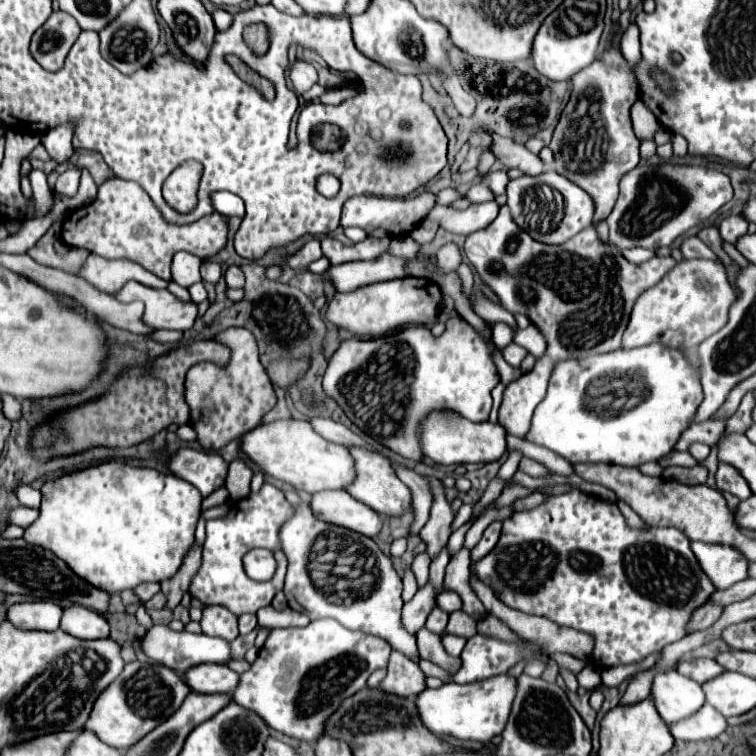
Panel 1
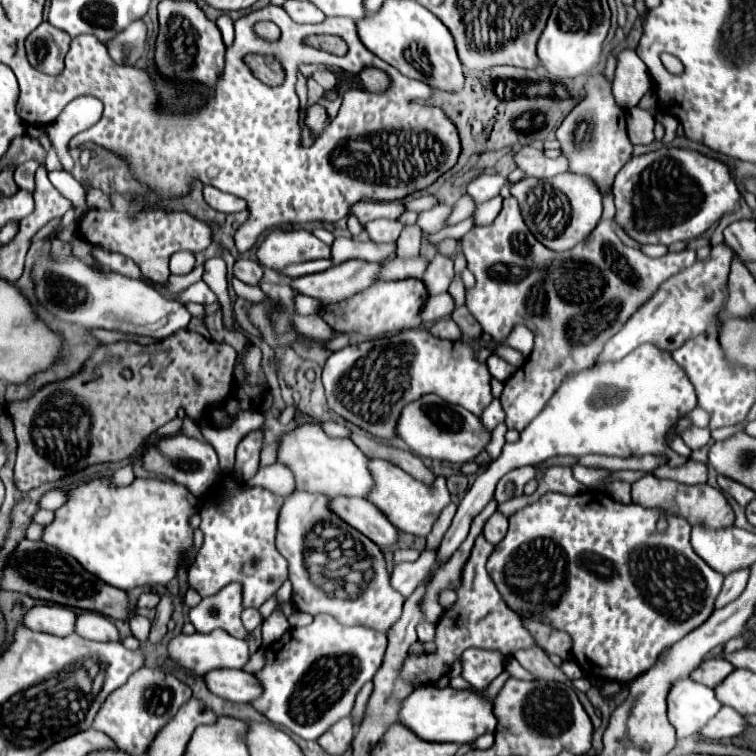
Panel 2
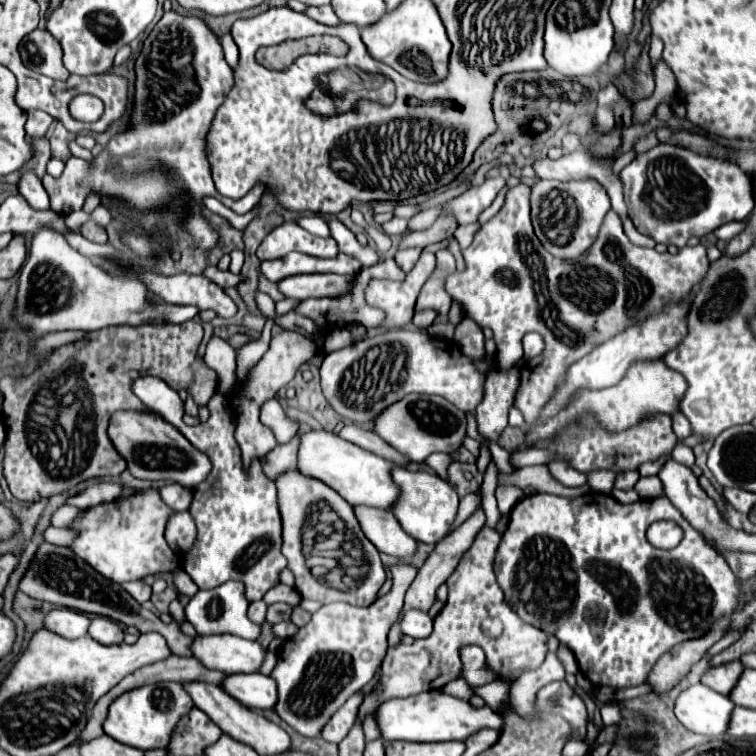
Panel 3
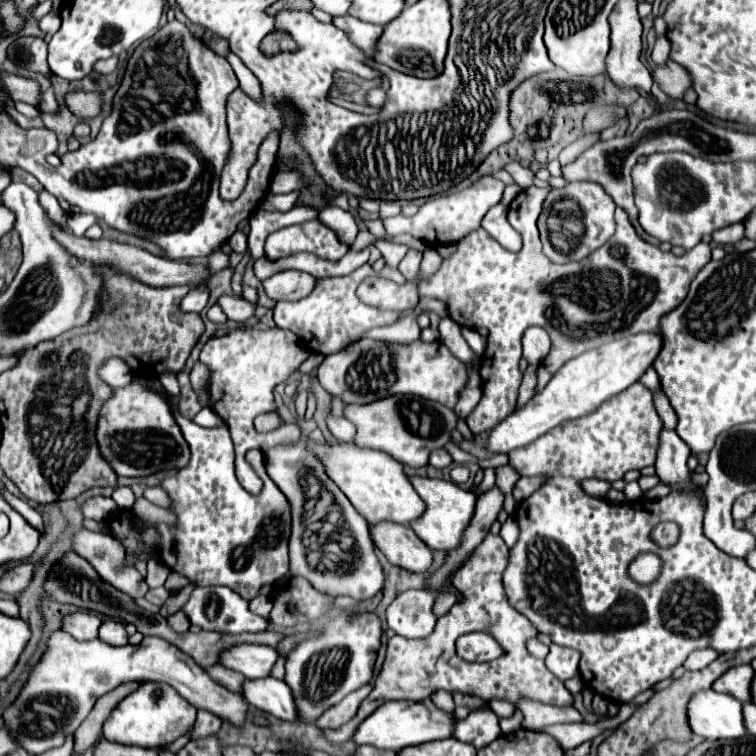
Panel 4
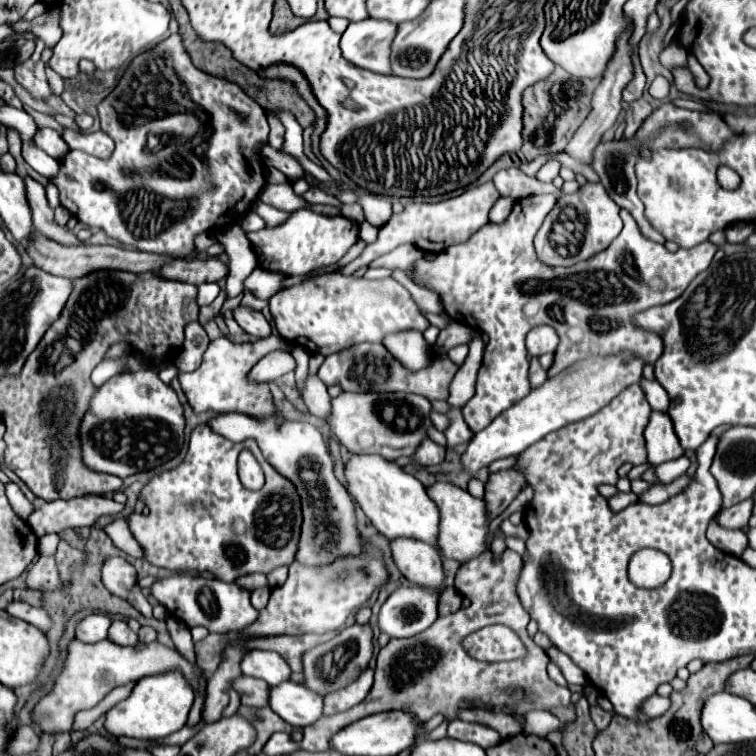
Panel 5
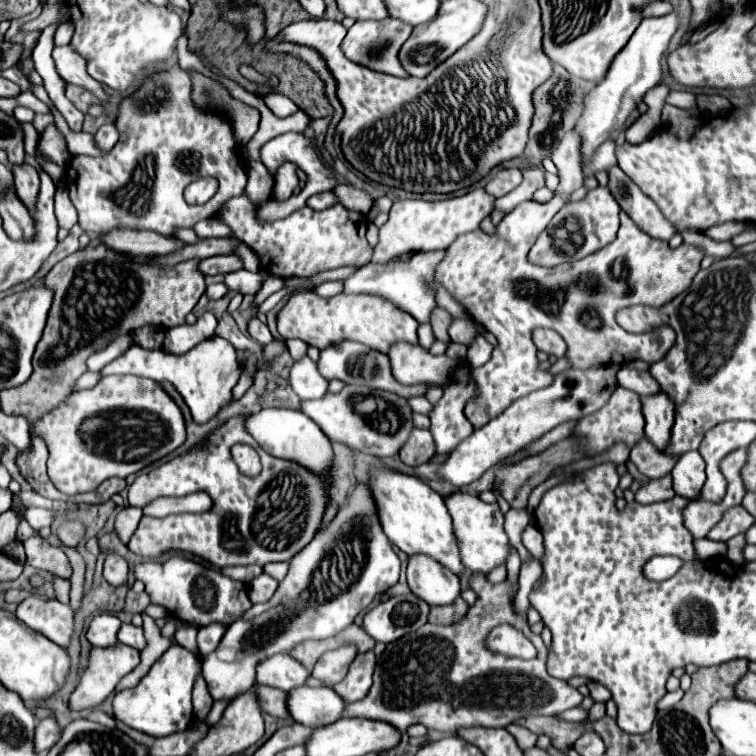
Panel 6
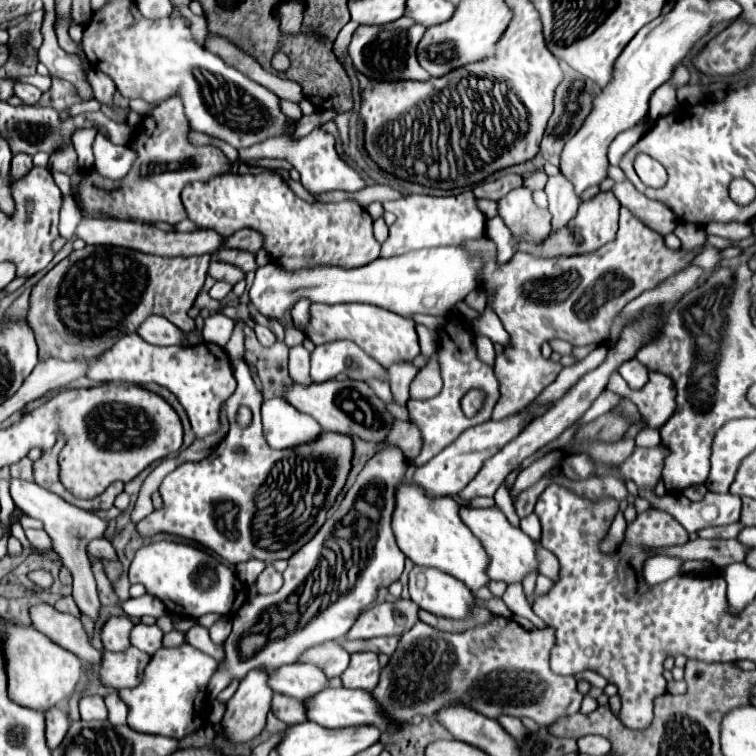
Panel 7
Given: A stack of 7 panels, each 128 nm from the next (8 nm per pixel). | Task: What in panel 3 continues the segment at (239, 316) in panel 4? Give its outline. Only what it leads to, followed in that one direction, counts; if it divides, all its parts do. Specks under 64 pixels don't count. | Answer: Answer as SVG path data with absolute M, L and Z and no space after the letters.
M156 274L144 276L142 282L148 286L148 290L156 292L164 302L170 304L194 304L200 310L214 310L222 318L232 318L238 312L234 300L204 274Z

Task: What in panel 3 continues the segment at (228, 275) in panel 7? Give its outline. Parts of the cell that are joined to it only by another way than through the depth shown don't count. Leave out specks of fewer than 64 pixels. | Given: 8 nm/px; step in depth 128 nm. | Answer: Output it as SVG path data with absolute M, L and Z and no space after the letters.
M296 274L278 282L278 290L286 298L304 300L304 298L320 298L320 296L338 296L348 290L352 284L352 276L338 274Z

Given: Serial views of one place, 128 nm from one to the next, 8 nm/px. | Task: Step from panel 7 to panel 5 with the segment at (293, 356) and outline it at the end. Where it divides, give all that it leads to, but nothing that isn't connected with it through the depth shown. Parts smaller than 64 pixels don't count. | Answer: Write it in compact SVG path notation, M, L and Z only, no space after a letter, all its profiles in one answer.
M308 374L304 388L302 388L302 400L308 406L308 410L326 420L328 418L328 408L330 408L330 396L326 392L326 384L316 376L316 374Z

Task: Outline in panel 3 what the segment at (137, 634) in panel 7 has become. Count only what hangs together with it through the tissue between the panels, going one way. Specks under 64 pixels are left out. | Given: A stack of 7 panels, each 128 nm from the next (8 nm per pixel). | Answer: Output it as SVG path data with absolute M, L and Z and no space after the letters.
M92 616L92 624L88 628L90 638L94 638L100 644L120 644L124 640L124 632L118 622L108 620L106 616Z

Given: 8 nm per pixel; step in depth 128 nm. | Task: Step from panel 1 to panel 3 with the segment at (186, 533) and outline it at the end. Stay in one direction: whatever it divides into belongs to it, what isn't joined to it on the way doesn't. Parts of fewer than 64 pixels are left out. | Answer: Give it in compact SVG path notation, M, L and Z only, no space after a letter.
M152 488L124 500L114 500L110 504L88 508L84 510L82 520L72 524L72 528L76 528L78 532L72 550L82 560L92 564L96 572L114 582L128 582L136 578L140 580L148 574L168 574L178 566L176 554L164 540L164 528L170 514L172 510L160 500L158 492Z

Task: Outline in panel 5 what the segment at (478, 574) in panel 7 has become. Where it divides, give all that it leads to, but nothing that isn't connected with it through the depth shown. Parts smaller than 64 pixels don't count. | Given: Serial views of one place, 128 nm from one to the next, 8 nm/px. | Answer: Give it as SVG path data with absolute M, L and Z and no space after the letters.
M352 456L346 464L346 480L350 494L358 500L378 532L382 532L388 540L412 538L438 550L440 510L418 478L406 474L396 462L388 462L382 456Z

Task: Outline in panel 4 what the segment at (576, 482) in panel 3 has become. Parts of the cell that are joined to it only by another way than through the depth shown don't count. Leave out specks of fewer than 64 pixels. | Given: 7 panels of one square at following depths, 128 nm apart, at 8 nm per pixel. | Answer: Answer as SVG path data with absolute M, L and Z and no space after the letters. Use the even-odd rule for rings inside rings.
M520 478L518 482L516 482L516 486L514 486L514 490L512 490L512 496L514 496L514 500L524 500L524 498L528 498L538 486L542 484L542 480L540 478ZM592 478L592 480L584 480L582 488L584 488L584 492L588 492L588 494L592 494L592 496L596 496L596 498L602 498L602 496L606 496L606 492L608 492L612 486L610 486L610 482Z

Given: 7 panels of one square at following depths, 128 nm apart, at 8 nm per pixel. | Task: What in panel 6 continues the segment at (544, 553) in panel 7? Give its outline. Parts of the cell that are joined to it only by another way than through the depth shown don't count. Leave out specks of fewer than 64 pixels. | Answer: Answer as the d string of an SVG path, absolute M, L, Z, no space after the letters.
M528 526L528 528L524 530L524 534L522 534L522 544L528 548L528 552L530 552L536 560L542 562L542 558L544 558L544 542L542 542L542 534L540 534L538 528Z

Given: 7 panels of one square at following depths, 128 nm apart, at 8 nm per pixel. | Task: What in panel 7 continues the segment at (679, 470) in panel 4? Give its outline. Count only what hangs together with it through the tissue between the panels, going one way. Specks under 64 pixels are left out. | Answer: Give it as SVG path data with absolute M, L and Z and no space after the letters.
M650 372L648 384L640 390L630 390L626 396L638 406L642 418L646 418L648 428L660 428L664 420L674 412L676 388L670 376L662 372Z

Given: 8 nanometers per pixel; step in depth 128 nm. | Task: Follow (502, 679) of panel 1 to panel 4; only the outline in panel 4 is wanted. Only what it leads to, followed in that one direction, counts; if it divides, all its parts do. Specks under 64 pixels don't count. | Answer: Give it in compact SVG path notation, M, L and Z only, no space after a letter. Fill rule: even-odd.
M432 700L426 702L388 702L382 704L372 716L368 716L358 730L354 732L352 740L356 746L368 744L374 746L378 750L394 750L400 752L406 746L416 746L416 744L424 744L424 742L432 742L432 740L442 740L452 736L452 728L454 728L454 718L452 714L446 714L442 710L438 710L434 706ZM516 709L512 718L502 718L502 720L500 720L500 728L502 728L502 732L504 732L504 734L510 734L510 732L515 732L520 728L522 720L522 713Z

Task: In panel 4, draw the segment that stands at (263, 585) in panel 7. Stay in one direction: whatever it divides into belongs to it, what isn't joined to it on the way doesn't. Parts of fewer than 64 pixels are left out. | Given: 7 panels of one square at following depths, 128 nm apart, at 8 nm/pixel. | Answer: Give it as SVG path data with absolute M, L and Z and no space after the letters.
M256 596L254 600L250 600L250 608L252 608L252 612L268 618L268 614L272 610L272 602L268 596Z

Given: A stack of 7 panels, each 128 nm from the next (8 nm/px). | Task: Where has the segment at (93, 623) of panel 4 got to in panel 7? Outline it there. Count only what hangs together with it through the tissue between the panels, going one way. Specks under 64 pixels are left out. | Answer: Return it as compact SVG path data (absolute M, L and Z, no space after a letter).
M114 616L102 628L104 650L124 652L130 646L130 630L134 628L128 616Z

